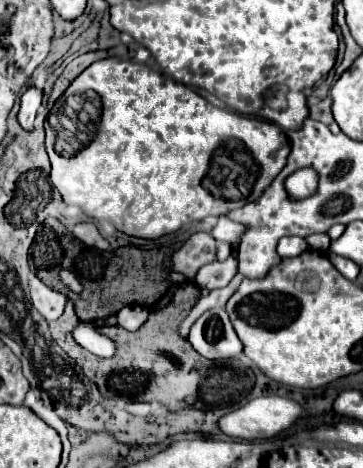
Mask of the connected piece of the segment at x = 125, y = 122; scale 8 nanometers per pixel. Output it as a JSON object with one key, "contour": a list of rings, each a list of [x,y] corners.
{"contour":[[[108,57],[102,61],[92,63],[88,69],[84,69],[72,83],[70,87],[62,93],[62,97],[54,103],[46,117],[46,151],[50,155],[52,163],[52,173],[50,173],[50,183],[60,191],[64,203],[68,205],[78,205],[86,209],[84,213],[94,219],[108,219],[114,223],[114,227],[126,235],[132,237],[142,237],[142,239],[158,239],[162,235],[178,231],[182,225],[200,221],[202,217],[208,215],[226,215],[230,209],[242,207],[248,201],[256,201],[264,189],[270,185],[270,181],[278,175],[278,171],[286,165],[286,157],[290,153],[290,143],[286,133],[264,119],[252,119],[244,117],[240,113],[230,113],[222,107],[216,107],[208,103],[202,95],[198,95],[194,89],[176,83],[172,77],[136,61],[120,61],[116,57]]]}

